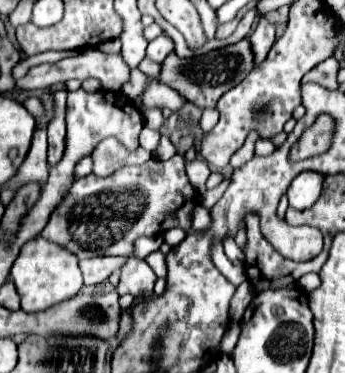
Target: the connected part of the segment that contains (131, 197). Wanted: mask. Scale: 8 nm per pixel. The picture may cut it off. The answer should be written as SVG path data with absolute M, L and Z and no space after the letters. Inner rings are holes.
M179 154L169 160L151 158L141 166L131 166L131 168L127 166L107 178L97 178L97 176L89 174L85 178L75 180L71 190L63 198L63 202L51 214L41 236L65 246L79 258L93 258L93 256L123 256L123 258L127 258L133 254L133 244L137 238L143 238L143 236L151 238L151 236L163 234L165 230L169 230L173 226L183 228L187 234L191 230L193 208L197 204L199 204L199 196L185 174L183 158Z

